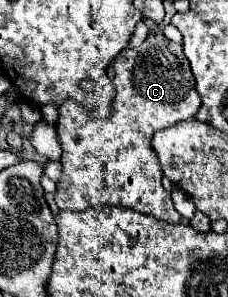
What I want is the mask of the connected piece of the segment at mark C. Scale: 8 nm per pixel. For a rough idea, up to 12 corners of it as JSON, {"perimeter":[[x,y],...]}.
{"perimeter":[[150,34],[108,66],[114,114],[58,110],[60,210],[178,224],[150,146],[196,116],[180,44]]}

